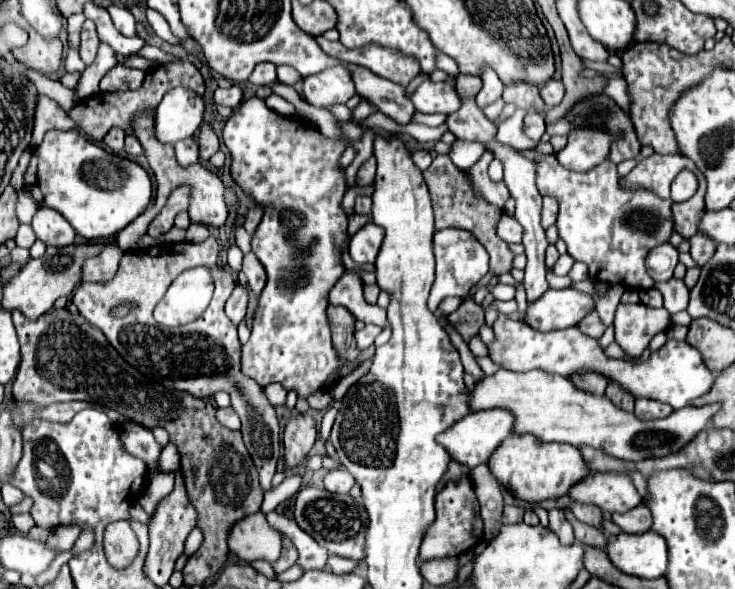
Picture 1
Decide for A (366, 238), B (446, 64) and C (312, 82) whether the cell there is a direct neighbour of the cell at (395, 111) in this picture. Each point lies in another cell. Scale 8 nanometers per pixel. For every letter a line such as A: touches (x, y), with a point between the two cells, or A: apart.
A: apart
B: apart
C: touches (352, 77)

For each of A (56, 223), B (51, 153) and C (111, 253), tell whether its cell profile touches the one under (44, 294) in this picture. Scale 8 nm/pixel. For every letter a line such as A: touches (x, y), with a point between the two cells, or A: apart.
A: touches (61, 246)
B: touches (101, 240)
C: touches (92, 257)

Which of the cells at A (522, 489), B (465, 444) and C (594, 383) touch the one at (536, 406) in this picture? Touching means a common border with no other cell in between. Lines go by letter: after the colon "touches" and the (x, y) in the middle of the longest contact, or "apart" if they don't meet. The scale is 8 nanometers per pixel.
A: touches (544, 441)
B: touches (498, 408)
C: touches (584, 390)

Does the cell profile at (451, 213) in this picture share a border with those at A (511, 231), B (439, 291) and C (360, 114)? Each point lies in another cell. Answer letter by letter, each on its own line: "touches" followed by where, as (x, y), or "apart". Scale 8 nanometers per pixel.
A: touches (497, 232)
B: touches (474, 236)
C: apart

